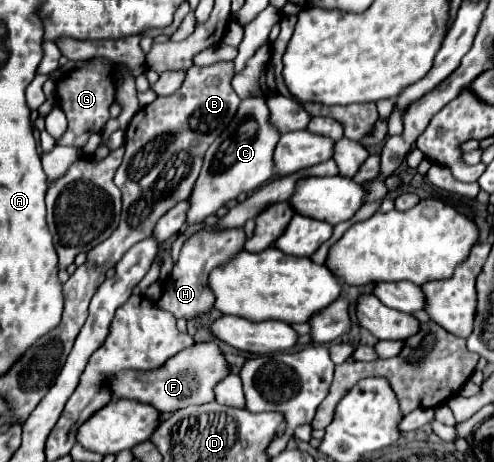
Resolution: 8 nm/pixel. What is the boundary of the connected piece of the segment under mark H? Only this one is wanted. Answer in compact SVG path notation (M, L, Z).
M205 226L203 230L199 230L197 234L193 234L179 252L179 260L173 266L167 282L163 282L163 294L157 302L157 306L161 310L171 312L177 320L185 318L185 320L195 320L197 316L209 314L215 302L215 296L211 294L211 290L207 290L207 278L209 272L215 266L221 266L223 262L231 260L231 256L235 256L239 250L243 250L243 242L245 242L245 230L243 228L231 228L231 230L213 230L211 226Z

